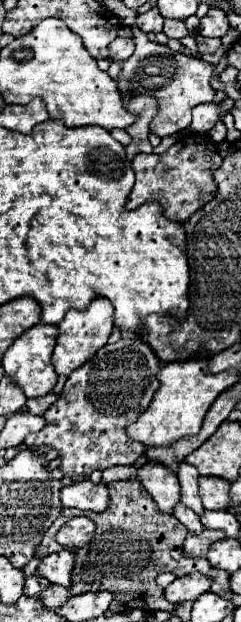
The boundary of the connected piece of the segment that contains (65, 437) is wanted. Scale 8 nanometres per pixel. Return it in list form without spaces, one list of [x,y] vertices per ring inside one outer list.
[[[121,338],[115,344],[105,344],[91,360],[87,360],[83,366],[79,366],[77,370],[71,372],[71,376],[67,378],[63,392],[59,394],[57,402],[43,414],[45,418],[45,428],[37,434],[31,434],[25,438],[27,446],[49,446],[53,450],[59,452],[61,464],[59,470],[65,476],[87,476],[93,470],[105,470],[111,468],[115,464],[133,464],[145,450],[145,446],[139,446],[139,442],[131,442],[125,434],[127,426],[133,424],[151,404],[153,394],[159,388],[159,380],[157,380],[157,372],[159,372],[159,358],[157,354],[151,350],[151,346],[143,340],[135,340],[135,338]]]

